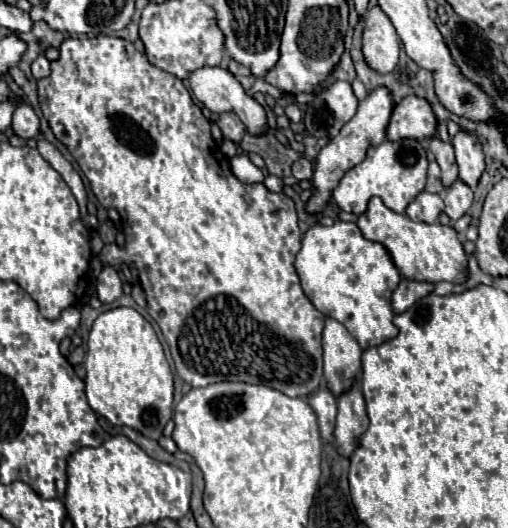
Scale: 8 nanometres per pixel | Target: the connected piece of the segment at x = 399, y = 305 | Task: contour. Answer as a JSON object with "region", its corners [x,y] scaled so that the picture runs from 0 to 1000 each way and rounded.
{"region":[[[791,528],[787,540],[783,540],[783,547],[772,555],[772,585],[776,585],[776,593],[795,593],[827,563],[839,563],[850,551],[854,551],[850,536],[823,536],[823,532]]]}

